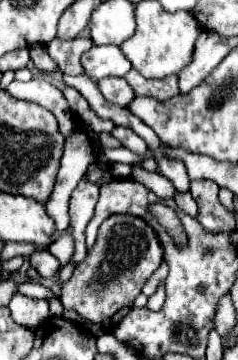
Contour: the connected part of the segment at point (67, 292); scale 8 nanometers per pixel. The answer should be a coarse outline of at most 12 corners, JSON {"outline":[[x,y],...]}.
{"outline":[[109,216],[61,302],[111,330],[159,268],[147,222]]}

